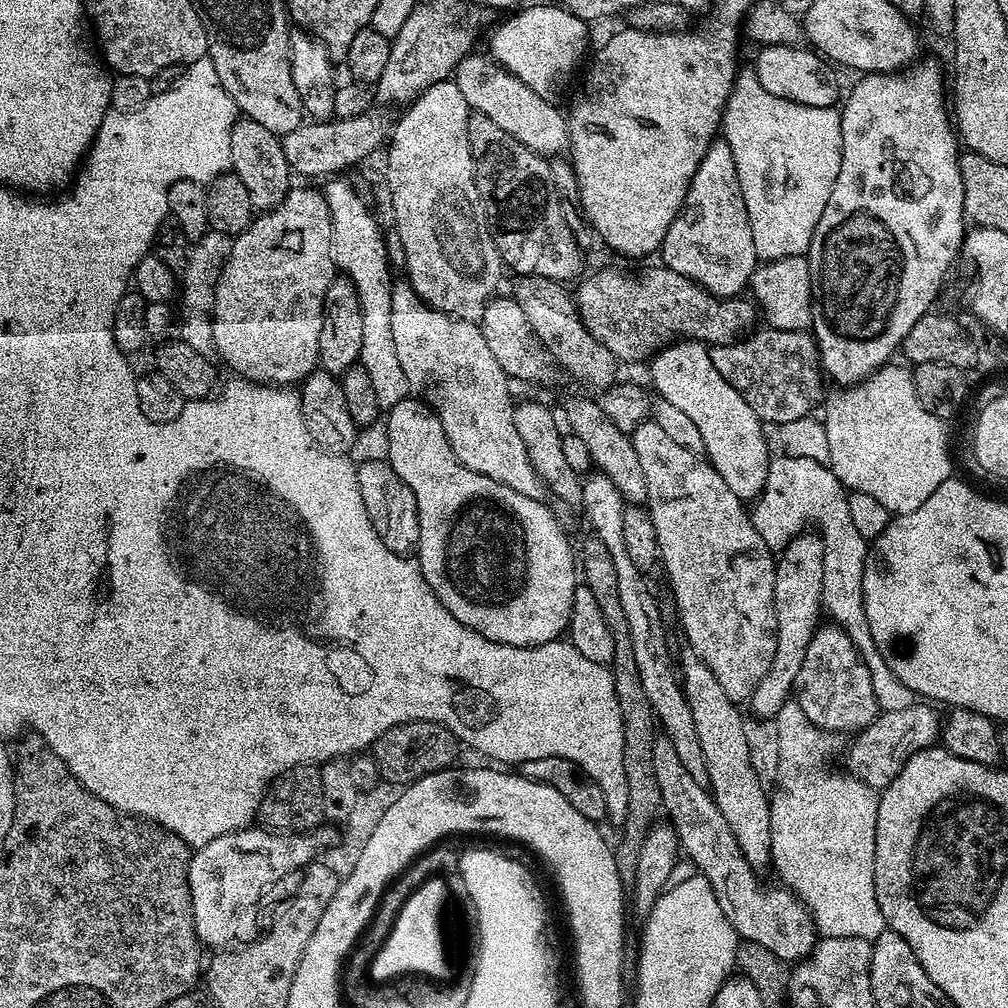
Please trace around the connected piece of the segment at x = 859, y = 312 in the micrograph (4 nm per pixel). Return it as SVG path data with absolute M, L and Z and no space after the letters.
M928 60L925 64L917 63L915 66L909 67L907 70L901 70L899 72L869 72L861 75L860 80L852 89L847 89L846 95L843 97L842 105L839 109L840 113L840 125L842 126L842 166L838 170L838 178L834 182L834 186L830 190L830 194L826 198L822 211L819 213L820 221L816 224L816 229L812 232L812 241L808 244L808 250L806 250L806 257L809 262L810 278L812 279L812 319L810 323L810 331L816 341L816 347L820 350L820 366L825 377L828 376L840 386L859 385L861 381L866 380L873 372L878 368L884 367L893 359L892 356L897 355L898 349L903 345L906 334L910 334L910 326L914 326L914 322L918 322L918 318L929 315L932 303L936 300L936 295L940 292L940 287L944 284L944 279L948 276L948 267L952 264L952 259L957 259L960 246L964 241L966 235L966 217L963 206L963 178L960 173L960 156L958 151L956 152L956 144L958 148L958 136L954 131L953 121L950 119L950 108L946 103L946 92L944 96L944 76L940 73L940 68L934 61Z

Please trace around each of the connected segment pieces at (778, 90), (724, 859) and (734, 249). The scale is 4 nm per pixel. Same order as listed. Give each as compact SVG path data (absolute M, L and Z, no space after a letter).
M769 44L757 52L760 53L754 61L756 77L766 90L770 90L770 94L786 98L795 104L823 108L833 107L841 99L842 88L840 92L840 84L832 73L833 65L815 51L795 44Z
M657 739L652 761L654 762L654 778L658 778L660 803L666 816L668 812L667 819L676 829L679 847L683 855L695 865L695 871L704 876L706 882L710 882L714 890L714 898L718 898L718 906L722 906L722 914L726 914L730 926L734 926L737 937L743 941L750 940L764 946L783 962L803 960L818 943L816 923L812 921L806 905L790 889L776 882L763 884L756 877L759 876L757 869L751 868L742 852L738 850L738 844L734 842L734 834L730 834L730 826L726 826L726 818L722 818L722 810L718 810L709 789L698 786L698 782L690 778L690 773L686 771L686 766L682 766L682 758L678 758L671 739Z
M722 138L713 139L706 150L688 187L684 206L666 230L666 238L658 252L659 255L664 255L663 267L673 268L678 274L689 276L715 296L732 298L749 287L749 280L758 265L754 234L750 230L750 218L746 214L746 202L742 198L742 186L738 182L738 170L734 166L734 154Z

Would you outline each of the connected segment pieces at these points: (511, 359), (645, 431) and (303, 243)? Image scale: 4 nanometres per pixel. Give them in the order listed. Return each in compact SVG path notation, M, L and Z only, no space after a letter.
M500 294L489 300L478 323L486 338L486 346L490 346L498 366L502 366L502 370L513 381L529 380L532 384L548 384L555 378L556 372L558 373L557 365L548 355L548 349L534 334L530 322L526 322L522 306L518 306L518 302L511 295Z
M649 418L631 429L632 445L646 474L648 499L646 508L651 513L657 534L659 559L668 571L668 580L680 606L680 622L684 626L693 653L718 678L718 686L729 698L747 701L752 692L766 678L776 649L776 611L774 610L774 578L776 561L773 549L752 524L752 517L742 509L742 502L722 482L707 459L678 446L678 442Z
M289 191L287 198L271 212L257 215L248 228L237 233L231 241L231 248L223 268L216 277L215 290L212 298L210 317L212 321L213 346L215 355L220 355L237 377L254 380L258 384L275 384L277 386L296 386L303 382L311 372L317 371L320 363L320 335L324 321L324 299L326 290L330 290L333 280L337 279L336 264L332 261L334 253L334 233L332 231L332 212L324 199L323 191L296 192Z

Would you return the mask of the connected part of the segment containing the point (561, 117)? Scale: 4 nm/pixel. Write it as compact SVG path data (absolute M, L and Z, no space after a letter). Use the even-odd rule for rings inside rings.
M469 54L456 67L454 79L458 90L462 90L462 98L466 98L469 109L473 113L481 112L504 135L522 142L531 152L545 158L553 158L559 152L567 153L568 121L565 113L555 108L551 99L534 94L526 82L518 82L510 73L499 66L491 66L484 72L484 60L477 54Z

